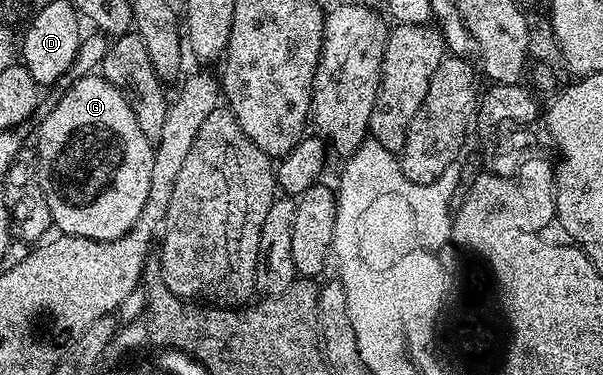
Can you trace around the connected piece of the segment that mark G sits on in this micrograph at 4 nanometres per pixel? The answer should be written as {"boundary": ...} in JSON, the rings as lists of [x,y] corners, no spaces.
{"boundary":[[[93,76],[91,78],[80,78],[64,94],[55,99],[56,103],[52,106],[52,111],[40,122],[40,135],[34,141],[36,151],[36,173],[40,176],[42,192],[46,196],[46,204],[50,204],[50,216],[52,217],[53,227],[60,234],[73,234],[82,236],[90,240],[99,242],[109,242],[118,240],[123,234],[128,234],[130,228],[138,220],[142,208],[146,204],[146,196],[150,196],[150,168],[154,168],[154,149],[153,143],[143,134],[135,119],[131,106],[124,97],[122,90],[110,83],[103,76]]]}

